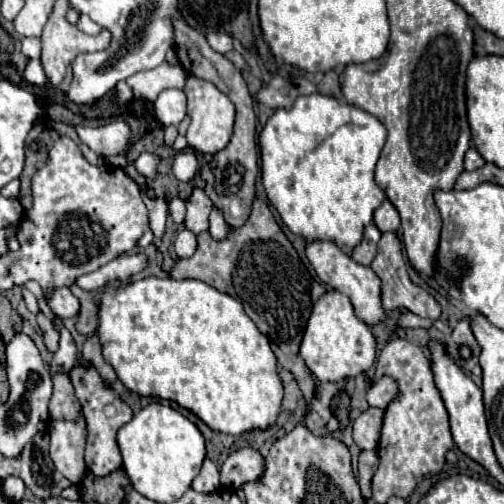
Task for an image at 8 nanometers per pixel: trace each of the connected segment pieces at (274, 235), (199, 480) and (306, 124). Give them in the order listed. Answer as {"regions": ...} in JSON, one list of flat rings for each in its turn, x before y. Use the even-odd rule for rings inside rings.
{"regions":[[[202,189,192,191,190,199,186,201,186,207,188,213,184,225,194,235,198,235,198,251,190,259,178,259,170,271,170,277,198,279,216,287,218,291,232,293,232,297,236,297,242,303,246,315,258,325,258,329,264,335,268,335,278,363,294,373,302,393,314,391,314,383,308,377,308,369,304,361,298,357,298,347,312,305,318,301,320,295,326,293,326,289,322,283,316,283,310,277,296,249,272,217,266,201,262,201,256,195,248,221,242,227,230,227,226,239,222,241,214,239,208,233,208,215,214,209,214,205]],[[204,459,204,465,202,465,200,473,192,481,192,489,200,491,200,493,212,493,218,487,220,487,220,473,210,459]],[[328,95,298,97,292,109,278,109,258,134,261,182,268,201,280,213,284,225,304,241,334,241,346,255,360,245,364,227,372,223,376,207,384,201,384,191,374,181,376,161,386,141,386,127,370,113]]]}

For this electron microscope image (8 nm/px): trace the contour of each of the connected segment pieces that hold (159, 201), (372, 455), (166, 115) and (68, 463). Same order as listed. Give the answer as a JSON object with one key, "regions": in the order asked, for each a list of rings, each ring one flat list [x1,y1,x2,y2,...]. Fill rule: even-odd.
{"regions":[[[144,197,146,209,148,209,148,225,154,233,154,247,160,247,162,237,164,237,164,227,166,227,166,217,168,217,168,201,164,197]],[[362,451,358,459,358,483,362,489,362,495,366,499,372,497,372,477,378,467,378,453,376,451]],[[166,89,154,101,154,113,162,125,178,125,186,117,186,95,180,89]],[[80,413,76,421,52,421,50,423,50,457,56,469,74,485,86,475,84,447,86,447,86,423]]]}

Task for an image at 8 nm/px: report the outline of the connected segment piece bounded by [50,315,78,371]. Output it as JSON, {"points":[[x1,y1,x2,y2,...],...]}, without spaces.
{"points":[[54,315,54,321,52,321,54,329,60,333,60,347,54,355,54,361,50,365,52,371,70,371,78,359,76,359,76,345,74,345,74,339,70,335,70,331,64,327,62,319,58,315]]}

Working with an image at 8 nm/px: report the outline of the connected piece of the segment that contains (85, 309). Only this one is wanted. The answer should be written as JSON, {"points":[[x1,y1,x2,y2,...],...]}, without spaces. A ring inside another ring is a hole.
{"points":[[72,285,70,291,80,299,80,313,76,317,76,329,80,333,92,333,96,331,96,299,90,291,80,289,78,285]]}

